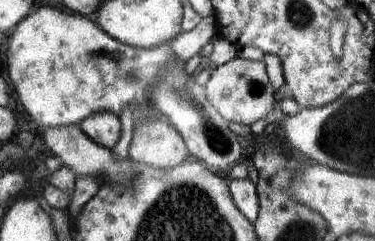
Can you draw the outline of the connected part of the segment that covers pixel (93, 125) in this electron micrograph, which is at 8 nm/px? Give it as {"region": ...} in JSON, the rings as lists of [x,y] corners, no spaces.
{"region":[[[103,111],[81,119],[77,126],[99,146],[111,149],[120,137],[120,122],[115,113]]]}

